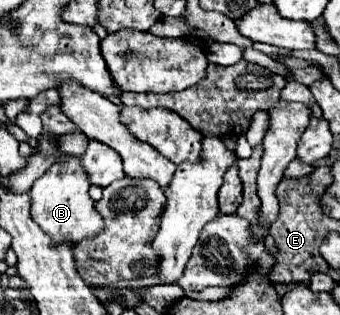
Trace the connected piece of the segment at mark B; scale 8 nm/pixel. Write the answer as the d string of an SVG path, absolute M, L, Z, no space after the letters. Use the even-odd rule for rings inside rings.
M45 135L39 139L37 149L45 157L57 157L57 161L37 179L29 191L31 195L31 217L33 221L51 235L53 241L73 241L95 237L103 229L101 215L95 209L95 201L89 197L89 177L81 169L81 157L67 157L57 149L57 135Z

